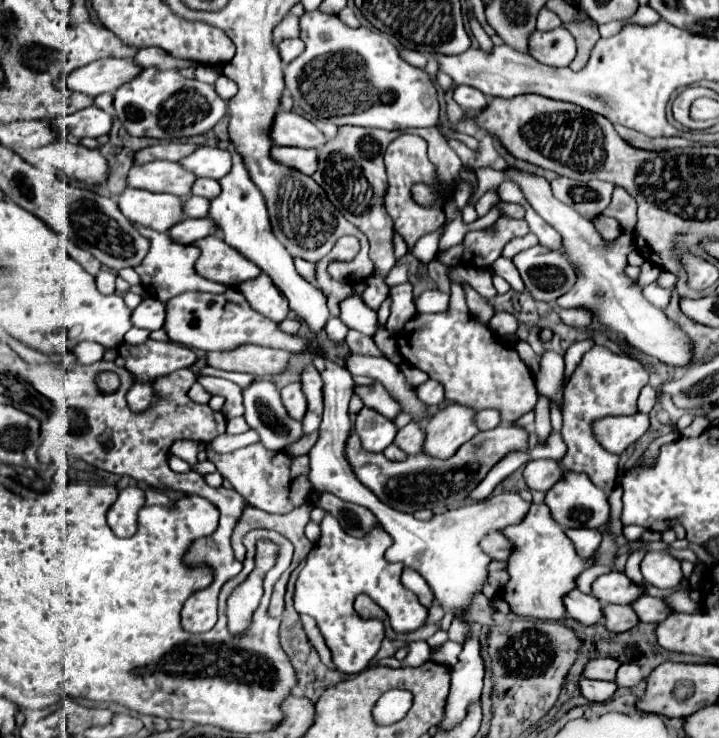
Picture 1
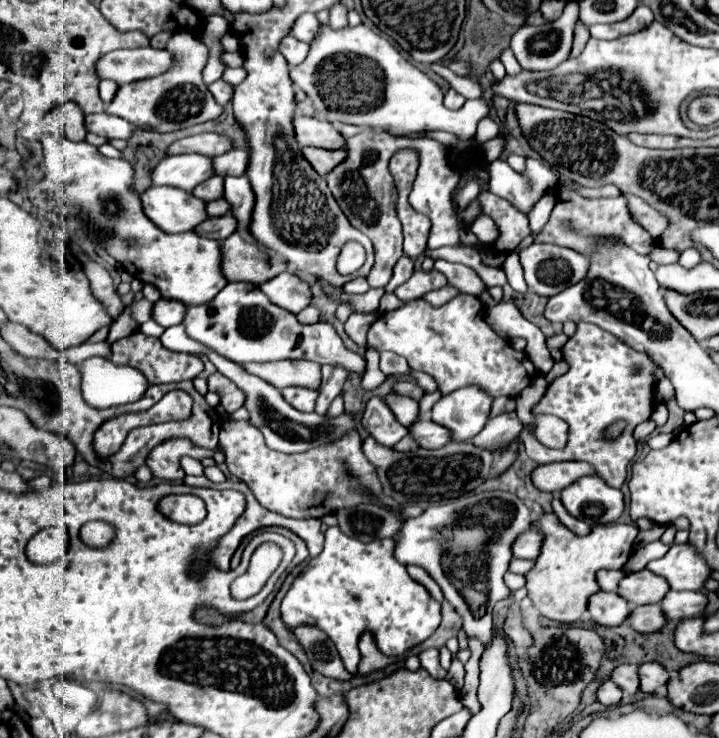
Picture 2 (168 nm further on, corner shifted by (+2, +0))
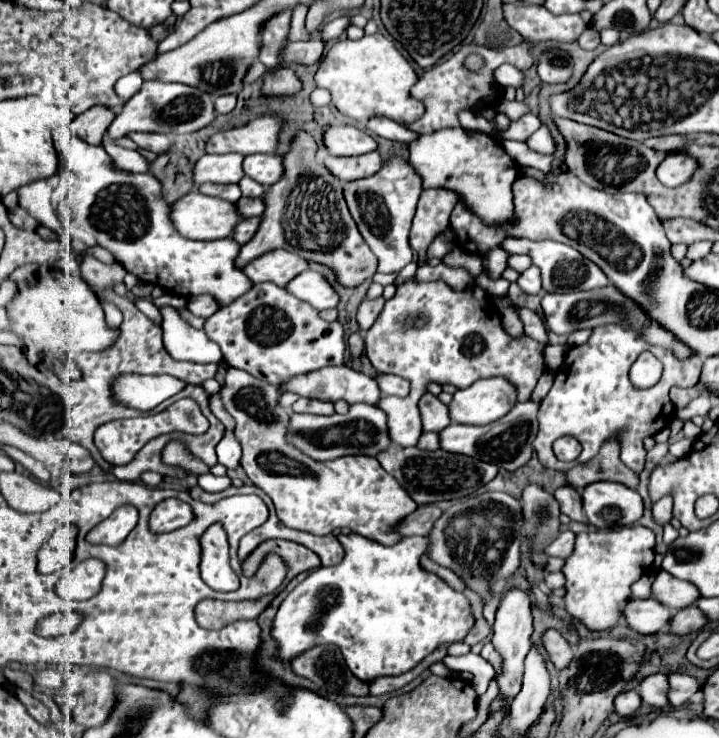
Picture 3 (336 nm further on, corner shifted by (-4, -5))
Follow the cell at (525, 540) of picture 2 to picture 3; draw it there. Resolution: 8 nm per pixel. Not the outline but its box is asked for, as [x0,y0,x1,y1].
[545,531,575,559]

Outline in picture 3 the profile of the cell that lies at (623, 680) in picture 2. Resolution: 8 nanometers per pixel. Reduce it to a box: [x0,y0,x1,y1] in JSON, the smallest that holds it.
[639,673,669,707]

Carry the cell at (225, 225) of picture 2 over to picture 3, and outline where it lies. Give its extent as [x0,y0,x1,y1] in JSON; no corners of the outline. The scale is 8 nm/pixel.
[231,217,259,245]

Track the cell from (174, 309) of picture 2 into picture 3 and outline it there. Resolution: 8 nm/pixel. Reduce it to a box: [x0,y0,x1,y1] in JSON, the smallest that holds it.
[187,295,217,317]

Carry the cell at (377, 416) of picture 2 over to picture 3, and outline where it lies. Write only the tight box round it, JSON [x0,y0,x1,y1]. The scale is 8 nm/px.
[365,279,545,447]

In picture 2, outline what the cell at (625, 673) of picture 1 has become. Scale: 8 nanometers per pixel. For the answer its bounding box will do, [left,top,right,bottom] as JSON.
[639,664,671,694]

